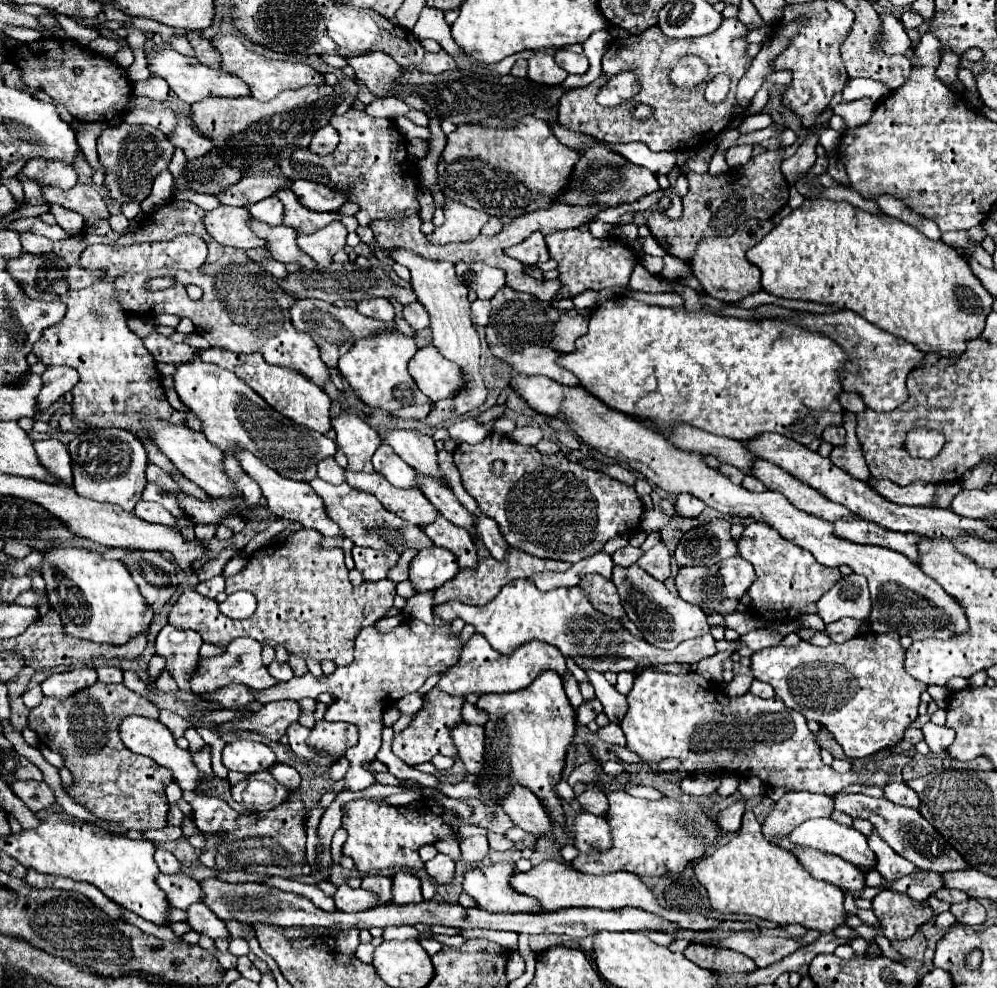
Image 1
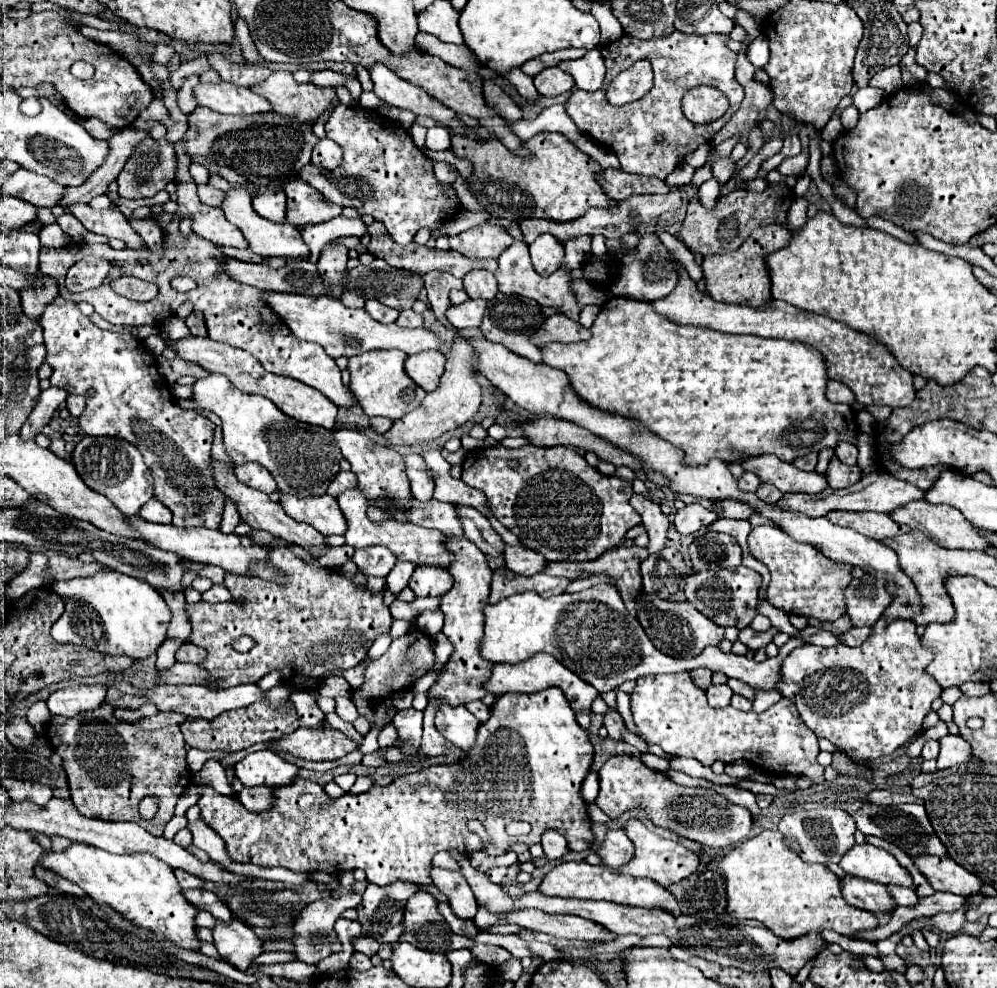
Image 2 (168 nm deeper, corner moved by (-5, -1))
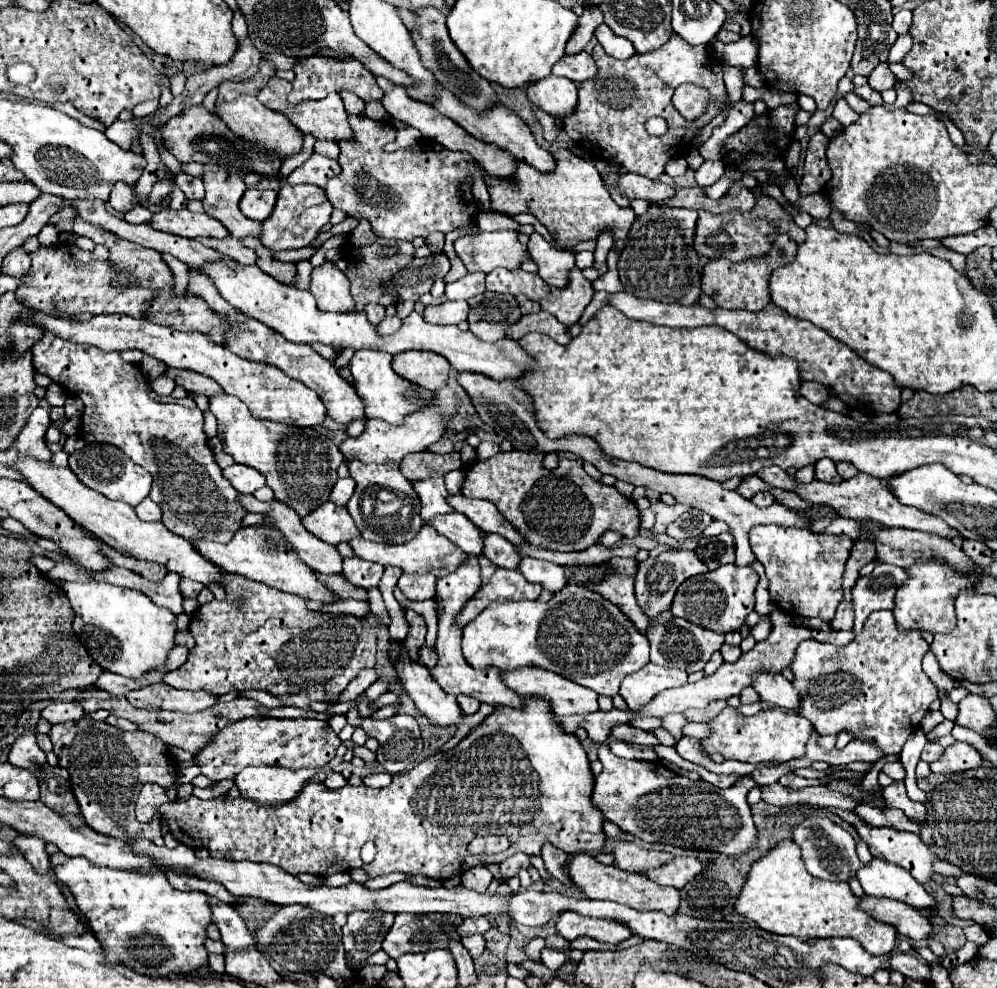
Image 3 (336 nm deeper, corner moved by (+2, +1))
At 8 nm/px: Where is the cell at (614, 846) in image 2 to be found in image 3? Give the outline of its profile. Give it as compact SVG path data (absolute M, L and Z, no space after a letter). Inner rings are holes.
M618 839L614 843L612 855L614 855L614 865L618 869L630 871L630 873L636 873L642 869L652 869L652 867L658 867L660 863L668 863L668 859L672 859L670 853L648 851L648 849L642 849L640 845L636 845L632 841L624 841L624 839Z

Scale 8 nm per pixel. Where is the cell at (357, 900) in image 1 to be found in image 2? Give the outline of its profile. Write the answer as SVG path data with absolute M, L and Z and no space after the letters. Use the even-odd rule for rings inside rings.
M343 895L339 899L327 897L305 905L303 913L293 921L293 939L303 939L303 963L315 965L321 959L329 957L333 951L331 947L323 947L323 943L335 943L333 925L337 917L351 907L361 903L361 895Z

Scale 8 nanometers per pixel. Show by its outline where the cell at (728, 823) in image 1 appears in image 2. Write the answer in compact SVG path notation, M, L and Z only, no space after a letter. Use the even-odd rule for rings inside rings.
M613 755L601 767L599 783L601 789L595 799L595 805L611 819L619 819L631 809L643 809L655 827L671 829L679 837L697 841L713 849L725 849L735 843L741 843L751 833L753 817L747 807L735 805L707 787L677 785L665 773L649 769L639 757L633 755Z

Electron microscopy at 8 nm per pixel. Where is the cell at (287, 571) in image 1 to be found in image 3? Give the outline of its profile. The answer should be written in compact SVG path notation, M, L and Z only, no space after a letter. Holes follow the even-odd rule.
M222 575L222 585L226 597L222 601L214 599L190 617L190 633L196 639L194 651L190 651L188 661L178 669L164 677L164 683L176 689L190 689L198 691L204 689L214 695L224 695L230 691L244 691L244 689L264 689L282 699L288 707L308 709L310 701L326 701L334 703L338 695L346 689L346 685L358 675L364 667L376 665L376 623L370 619L356 619L346 613L322 613L310 611L306 607L306 599L272 589L264 583L248 581L240 575ZM232 597L244 597L242 607L234 607Z

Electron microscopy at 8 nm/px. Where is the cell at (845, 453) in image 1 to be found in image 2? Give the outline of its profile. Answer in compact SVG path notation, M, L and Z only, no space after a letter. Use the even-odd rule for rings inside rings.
M833 457L831 463L829 463L829 467L827 467L825 477L827 477L829 487L833 487L833 489L845 489L847 485L853 485L855 481L861 479L861 471L859 471L857 465L853 465L853 467L843 465L837 457Z

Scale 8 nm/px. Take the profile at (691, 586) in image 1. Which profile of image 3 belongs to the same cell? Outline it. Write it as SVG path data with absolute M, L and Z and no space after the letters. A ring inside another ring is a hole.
M722 565L716 571L686 579L676 591L672 613L676 617L684 617L704 629L712 629L718 633L738 631L744 625L746 615L754 609L756 585L758 585L758 573L752 567Z

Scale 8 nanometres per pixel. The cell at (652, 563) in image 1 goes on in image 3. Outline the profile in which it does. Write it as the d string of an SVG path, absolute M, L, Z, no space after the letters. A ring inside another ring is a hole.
M664 551L658 557L648 557L646 561L638 563L638 571L636 571L636 601L640 603L642 611L648 617L654 617L666 609L670 609L670 603L674 599L676 589L680 587L682 581L686 581L688 577L706 573L708 567L704 563L700 563L700 559L696 557L694 551Z

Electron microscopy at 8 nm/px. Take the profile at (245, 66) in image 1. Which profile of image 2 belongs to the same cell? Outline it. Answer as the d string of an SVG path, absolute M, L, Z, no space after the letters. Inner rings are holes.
M275 71L263 83L251 89L265 97L273 105L275 113L297 117L303 123L315 123L325 111L333 107L337 97L333 87L295 83L289 71Z

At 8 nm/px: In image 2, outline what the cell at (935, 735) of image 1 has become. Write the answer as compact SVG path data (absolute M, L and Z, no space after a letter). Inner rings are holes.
M947 735L939 743L941 743L941 753L937 757L937 769L949 769L961 763L969 763L973 759L971 747L961 735Z

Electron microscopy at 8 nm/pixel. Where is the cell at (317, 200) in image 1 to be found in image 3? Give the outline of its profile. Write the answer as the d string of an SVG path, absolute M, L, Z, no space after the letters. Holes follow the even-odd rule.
M282 181L282 187L278 191L278 201L272 211L272 215L262 223L262 235L260 241L272 249L272 251L284 251L284 249L300 249L310 245L320 229L330 221L332 203L328 203L324 189L316 185L288 185Z

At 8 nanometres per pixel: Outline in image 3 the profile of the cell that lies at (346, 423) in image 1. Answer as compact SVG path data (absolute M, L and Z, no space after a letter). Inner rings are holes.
M348 459L350 477L356 481L356 491L348 501L348 513L352 515L356 527L364 539L382 541L382 543L404 543L416 535L416 529L422 527L420 519L420 499L412 491L412 483L400 473L398 467L366 465L358 459Z

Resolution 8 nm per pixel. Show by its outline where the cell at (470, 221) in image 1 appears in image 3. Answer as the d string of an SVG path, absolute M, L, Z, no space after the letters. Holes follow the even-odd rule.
M492 231L464 235L454 241L456 255L468 271L492 271L496 267L516 269L528 257L526 247L518 243L516 231Z

